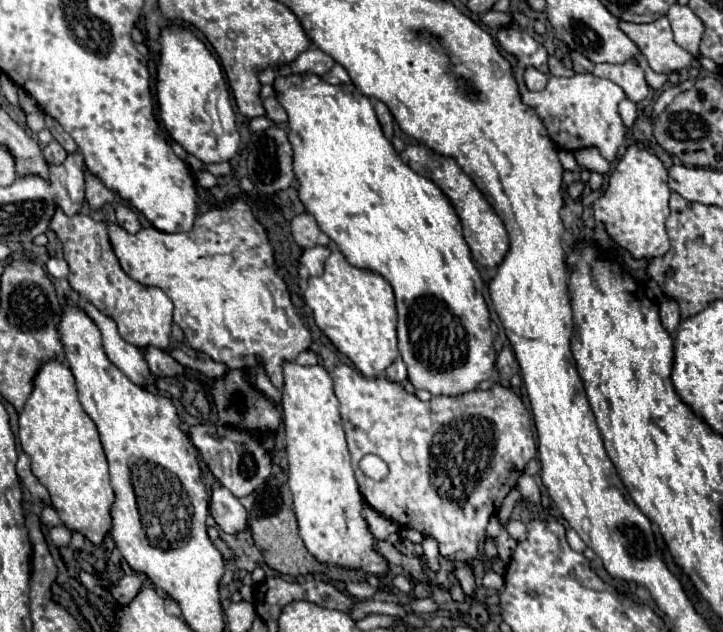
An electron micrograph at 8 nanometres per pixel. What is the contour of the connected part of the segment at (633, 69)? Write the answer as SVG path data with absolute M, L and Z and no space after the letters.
M630 58L624 64L596 64L594 74L616 82L632 102L644 100L650 92L644 80L644 70L636 58Z

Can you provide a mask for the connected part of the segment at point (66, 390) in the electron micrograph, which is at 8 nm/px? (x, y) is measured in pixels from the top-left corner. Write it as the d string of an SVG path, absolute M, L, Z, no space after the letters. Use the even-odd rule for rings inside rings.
M48 360L38 368L32 380L32 394L19 413L18 425L18 439L32 460L32 474L48 488L52 506L64 526L80 532L98 546L110 530L108 510L114 492L98 430L82 410L74 374L66 364Z

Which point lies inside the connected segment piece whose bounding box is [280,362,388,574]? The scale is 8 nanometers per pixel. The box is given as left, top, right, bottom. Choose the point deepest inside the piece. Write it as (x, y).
(327, 501)

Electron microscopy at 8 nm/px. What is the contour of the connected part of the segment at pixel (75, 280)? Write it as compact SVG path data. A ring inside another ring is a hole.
M56 208L50 228L56 232L64 246L64 258L70 266L68 280L70 286L80 294L80 298L92 302L104 314L110 314L110 318L116 320L118 332L126 342L138 348L156 346L160 350L166 350L172 328L172 300L160 288L142 286L140 282L124 274L110 246L106 224L96 222L86 214L66 216L60 208Z

